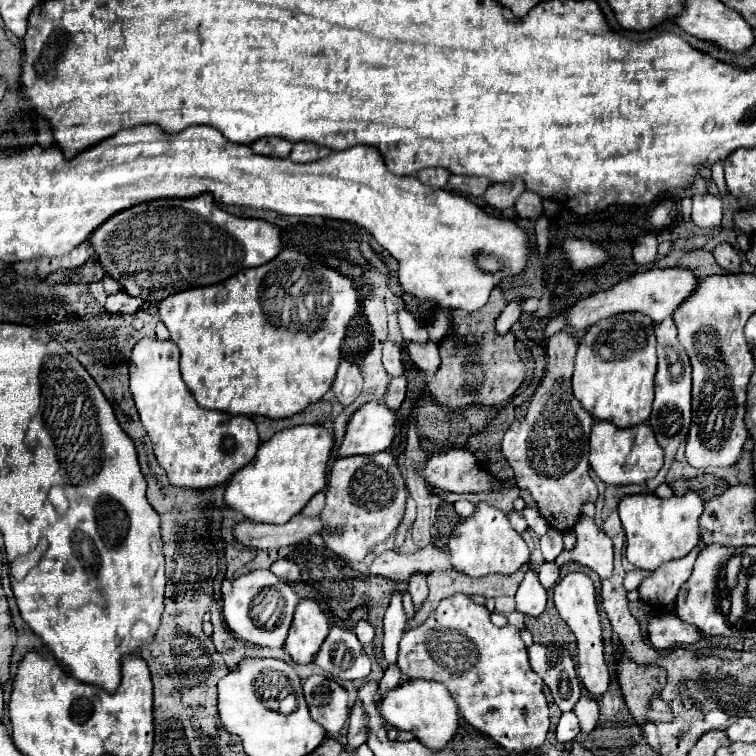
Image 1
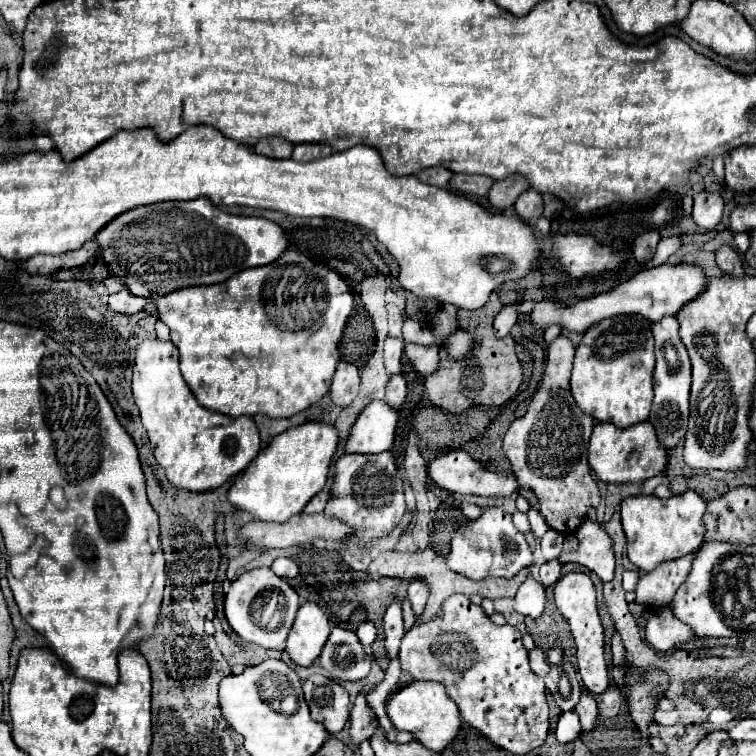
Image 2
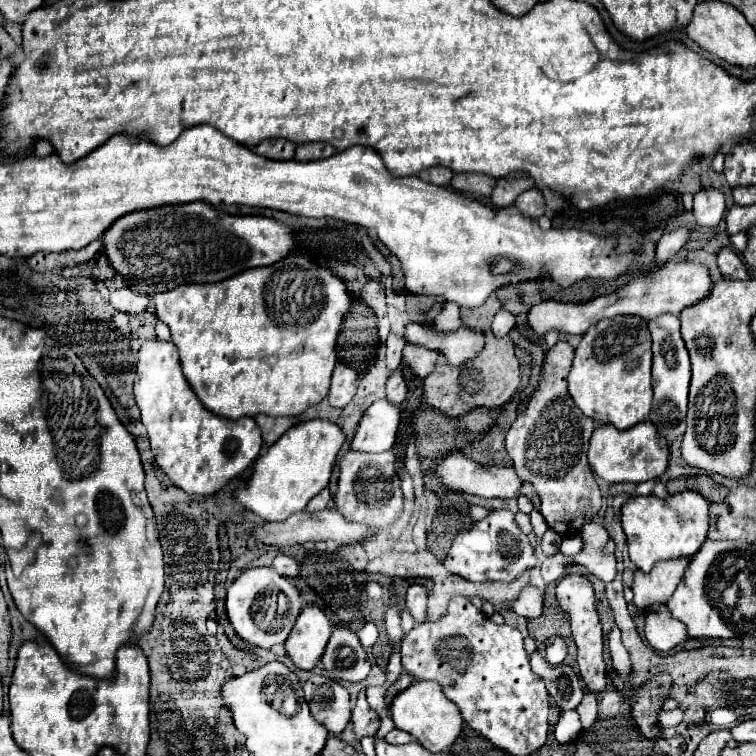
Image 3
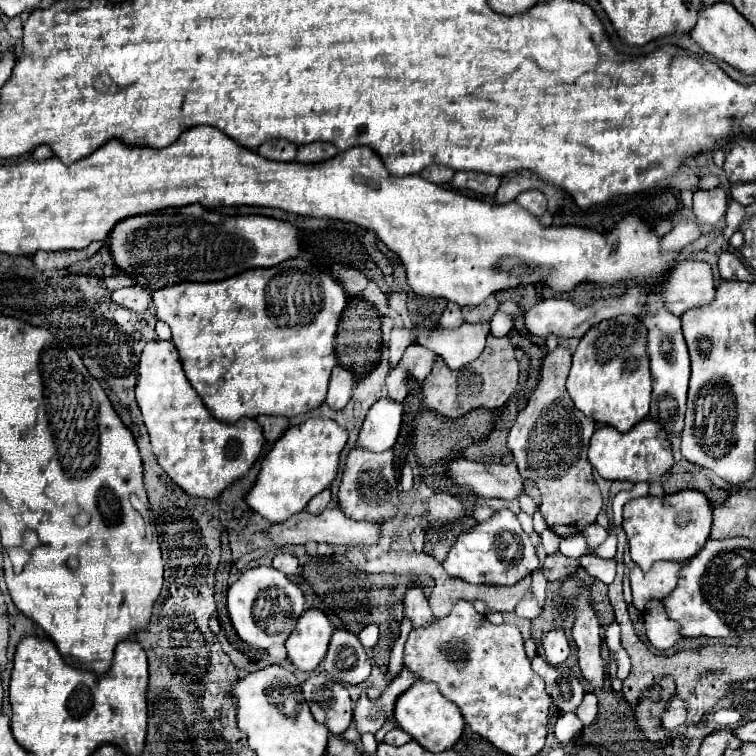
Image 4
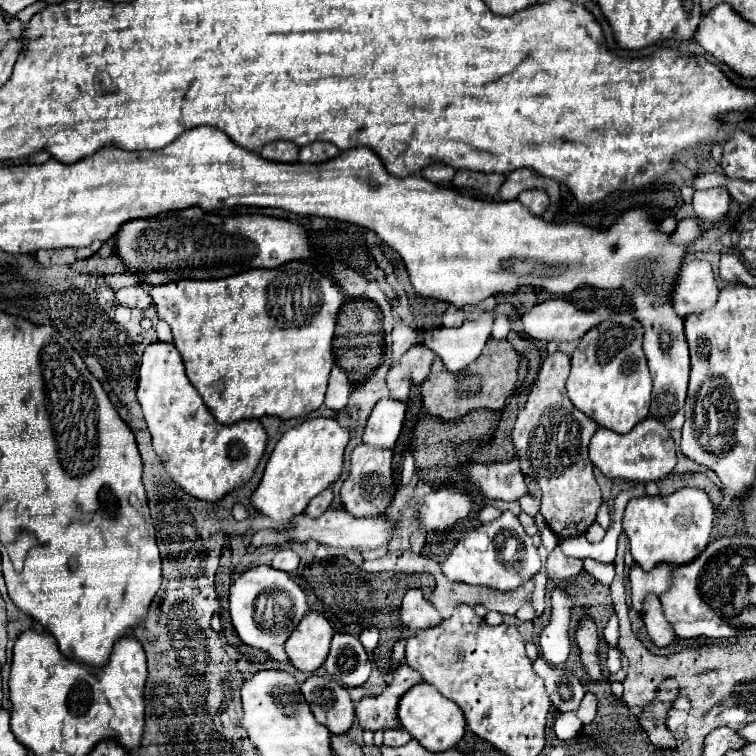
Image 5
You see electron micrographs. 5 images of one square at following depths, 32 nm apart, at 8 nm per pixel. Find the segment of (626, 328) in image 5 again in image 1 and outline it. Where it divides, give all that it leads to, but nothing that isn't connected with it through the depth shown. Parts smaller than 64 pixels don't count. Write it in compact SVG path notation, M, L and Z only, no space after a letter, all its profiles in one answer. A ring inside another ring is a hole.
M628 312L604 318L590 326L580 340L572 376L574 396L598 420L612 422L618 428L642 424L652 412L656 364L656 334L648 316Z

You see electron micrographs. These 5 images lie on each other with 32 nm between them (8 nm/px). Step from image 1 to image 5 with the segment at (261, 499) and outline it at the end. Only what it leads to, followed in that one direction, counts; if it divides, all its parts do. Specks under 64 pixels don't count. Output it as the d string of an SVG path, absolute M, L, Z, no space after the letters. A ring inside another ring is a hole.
M310 418L286 430L266 462L262 480L250 496L250 504L274 522L286 522L302 514L314 496L340 478L348 438L348 428L342 428L334 418Z

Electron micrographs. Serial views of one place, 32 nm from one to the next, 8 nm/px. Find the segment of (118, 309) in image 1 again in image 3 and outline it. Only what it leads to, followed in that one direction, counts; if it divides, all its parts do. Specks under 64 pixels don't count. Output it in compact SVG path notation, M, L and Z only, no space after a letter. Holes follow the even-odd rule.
M130 286L112 292L110 296L110 304L120 310L120 312L128 312L128 314L140 314L148 308L150 304L150 296L140 296L136 294Z

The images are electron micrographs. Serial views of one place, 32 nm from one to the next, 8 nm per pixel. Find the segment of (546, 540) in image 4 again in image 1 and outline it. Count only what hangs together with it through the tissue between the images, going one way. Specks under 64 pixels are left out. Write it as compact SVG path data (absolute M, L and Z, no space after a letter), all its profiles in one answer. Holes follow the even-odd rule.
M550 528L540 538L540 548L542 548L542 554L544 554L546 562L556 560L556 556L562 552L562 532L558 532L556 528Z

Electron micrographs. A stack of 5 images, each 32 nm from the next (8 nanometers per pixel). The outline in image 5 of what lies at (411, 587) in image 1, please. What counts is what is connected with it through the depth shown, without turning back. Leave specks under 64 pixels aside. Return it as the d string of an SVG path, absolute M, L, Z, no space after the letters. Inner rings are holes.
M412 588L404 594L402 600L402 624L406 624L410 628L408 636L422 630L422 628L430 628L440 624L442 618L438 616L438 612L434 610L434 606L424 600L424 594L420 588Z

